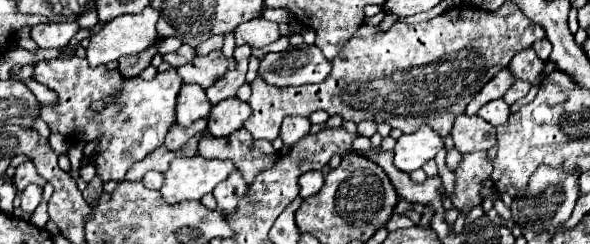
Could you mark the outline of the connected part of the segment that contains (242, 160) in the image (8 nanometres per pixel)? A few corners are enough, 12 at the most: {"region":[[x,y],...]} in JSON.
{"region":[[246,128],[214,138],[204,132],[198,154],[228,158],[250,184],[278,160],[268,140]]}

